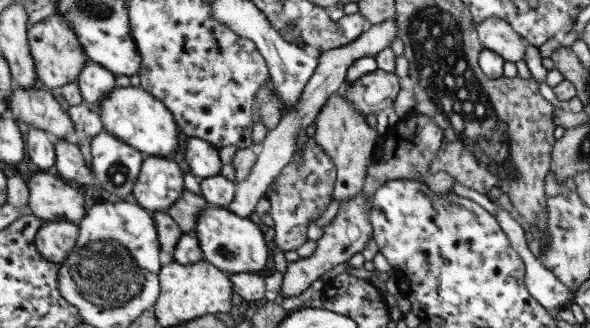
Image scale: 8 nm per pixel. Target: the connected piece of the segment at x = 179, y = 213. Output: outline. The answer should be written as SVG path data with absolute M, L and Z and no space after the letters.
M183 189L181 195L179 195L179 199L175 203L171 203L165 212L175 221L182 234L193 234L197 215L205 207L205 204L206 201L203 197L195 195L195 193L189 193L189 191Z

